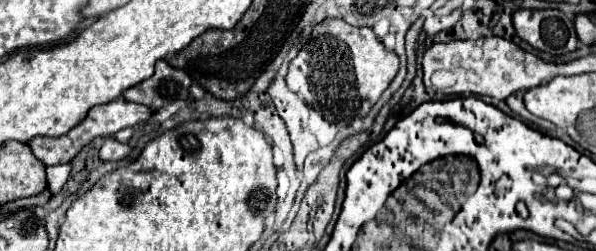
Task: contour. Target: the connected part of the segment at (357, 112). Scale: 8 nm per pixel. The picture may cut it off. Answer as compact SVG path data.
M327 17L311 31L309 41L289 63L287 87L309 101L331 123L365 117L399 71L399 57L389 51L371 27L353 27Z

